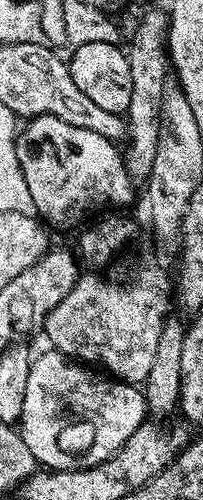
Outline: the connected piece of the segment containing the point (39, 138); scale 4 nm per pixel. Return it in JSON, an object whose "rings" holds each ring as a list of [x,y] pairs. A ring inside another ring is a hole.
{"rings":[[[49,114],[29,118],[25,126],[28,127],[25,130],[23,127],[16,139],[18,160],[36,205],[36,214],[49,227],[76,226],[84,214],[102,209],[107,202],[112,206],[131,204],[134,179],[128,174],[121,147],[113,139],[98,136],[90,128],[66,124],[66,120]]]}

